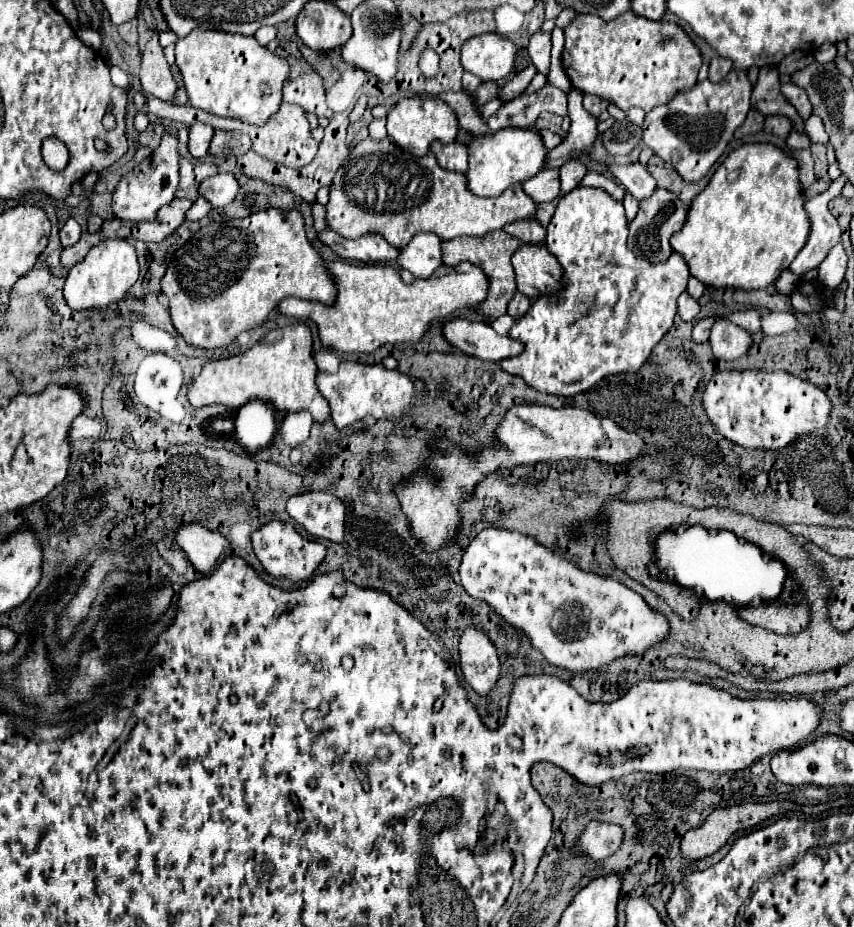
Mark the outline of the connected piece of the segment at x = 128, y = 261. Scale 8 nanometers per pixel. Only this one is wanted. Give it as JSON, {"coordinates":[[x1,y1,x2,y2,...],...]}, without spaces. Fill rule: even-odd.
{"coordinates":[[106,239,88,251,82,263,76,263,66,277,64,297,70,309,106,309,112,301,120,301,128,295,128,289,138,279,138,259,130,241]]}

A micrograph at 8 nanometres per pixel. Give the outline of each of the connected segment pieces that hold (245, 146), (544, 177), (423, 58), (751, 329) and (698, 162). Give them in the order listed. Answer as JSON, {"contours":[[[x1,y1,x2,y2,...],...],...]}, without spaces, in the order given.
{"contours":[[[216,131,210,143,210,155,216,157,240,157,250,149,250,137,234,131]],[[542,169,538,175,528,179,524,185,528,197,534,203,548,203,560,195,560,173,558,169]],[[424,49,424,51,420,53,418,67,420,67,422,75,428,79,428,77,436,75,436,71,440,71,440,57,438,57,432,49]],[[746,309,746,311,734,311,730,313,730,323,734,323,736,327,746,329,750,335,758,335,760,333,760,313,756,309]],[[730,71,726,79,716,85,712,85,708,79,696,83,690,91,684,91,672,101,646,113,642,139,658,157,674,167,682,181,700,181,722,157,734,131,744,123,750,109,750,93,752,85,746,71]]]}

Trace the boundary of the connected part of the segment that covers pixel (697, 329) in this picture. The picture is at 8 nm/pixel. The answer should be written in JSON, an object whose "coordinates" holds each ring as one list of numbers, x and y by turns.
{"coordinates":[[712,315,712,317,704,317,704,319,700,319,700,321,694,325,692,339,694,339,696,343,708,343,708,339,710,339,710,331,712,331,714,323,716,323,716,317,714,317,714,315]]}

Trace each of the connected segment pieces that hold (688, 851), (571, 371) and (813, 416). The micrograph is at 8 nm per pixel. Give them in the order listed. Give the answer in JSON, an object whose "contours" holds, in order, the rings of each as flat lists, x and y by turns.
{"contours":[[[774,801,774,803,748,803,748,805,732,805,728,809,716,809,714,813,710,813,710,817,704,821,702,827,698,829,692,829,688,831,684,837,682,837,682,843,680,843,680,851,682,851,682,857,684,859,690,859,690,861,698,861,698,859,704,859,712,853,716,853,718,849,722,849,726,845,726,841,736,833,736,831,744,831,744,829,750,829,770,817,776,817,784,813,784,805,780,801]],[[578,187,566,193,546,229,546,247,564,269,564,293,560,301,540,297,532,309,514,323,510,337,522,341,524,351,518,357,500,361,510,375,522,377,530,387,562,397,574,397,588,391,602,377,614,373,636,373,650,357,656,343,672,327,676,299,686,289,688,265,682,255,672,253,664,263,650,263,632,255,626,247,626,215,622,203,614,201,604,189]],[[720,371,706,385,702,403,716,429,744,449,782,451,800,435,824,431,830,421,828,395,786,371]]]}

